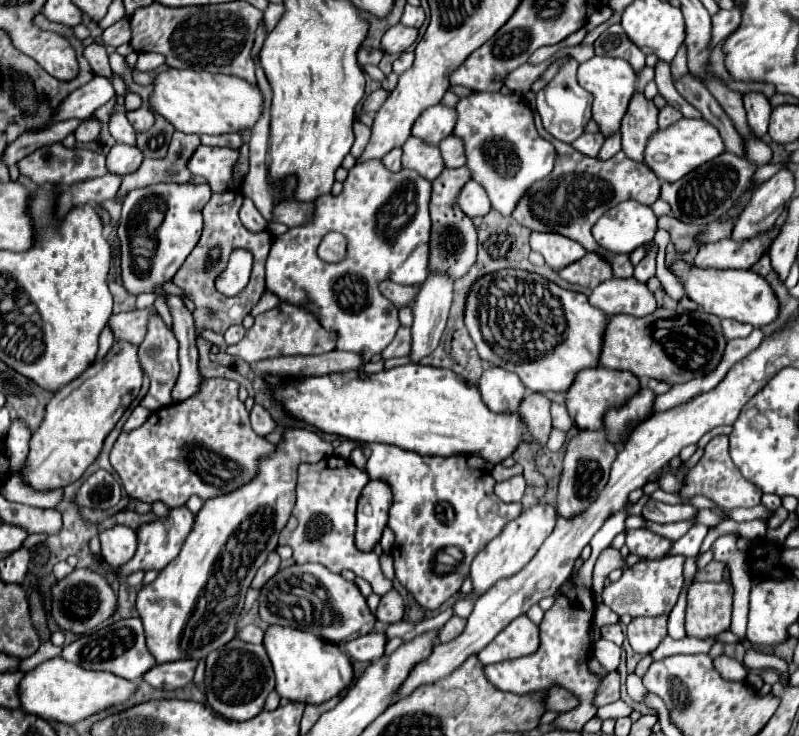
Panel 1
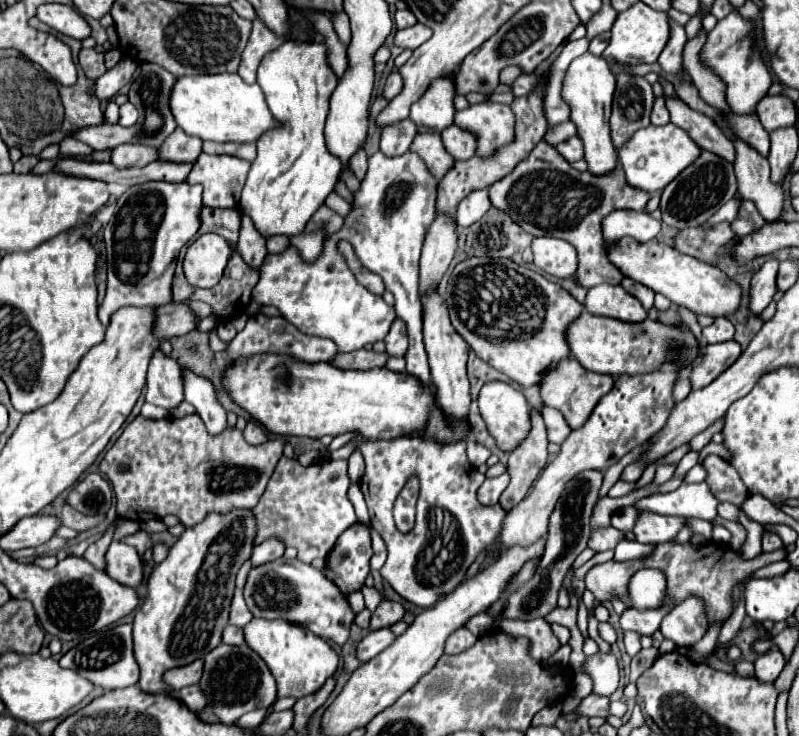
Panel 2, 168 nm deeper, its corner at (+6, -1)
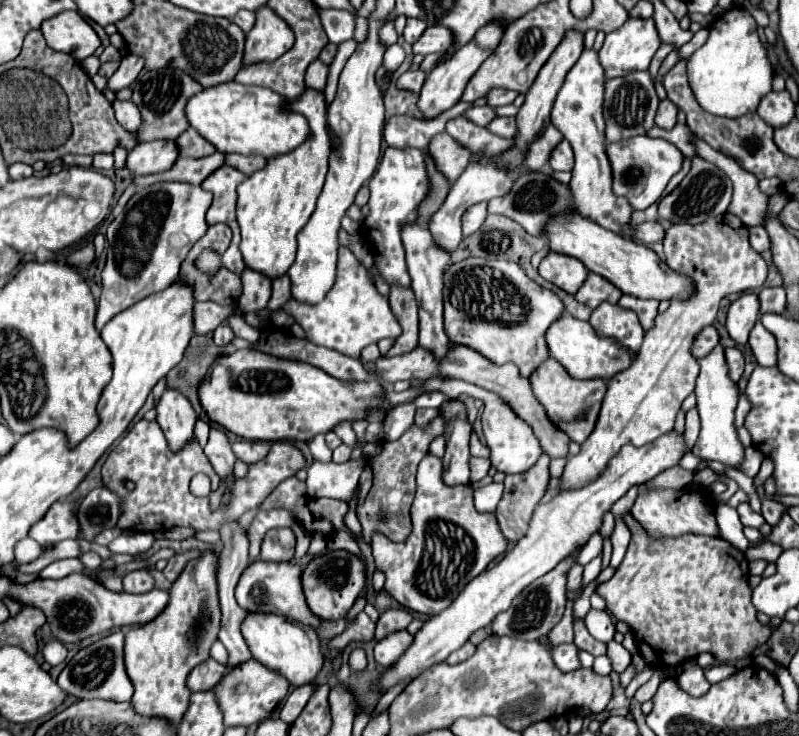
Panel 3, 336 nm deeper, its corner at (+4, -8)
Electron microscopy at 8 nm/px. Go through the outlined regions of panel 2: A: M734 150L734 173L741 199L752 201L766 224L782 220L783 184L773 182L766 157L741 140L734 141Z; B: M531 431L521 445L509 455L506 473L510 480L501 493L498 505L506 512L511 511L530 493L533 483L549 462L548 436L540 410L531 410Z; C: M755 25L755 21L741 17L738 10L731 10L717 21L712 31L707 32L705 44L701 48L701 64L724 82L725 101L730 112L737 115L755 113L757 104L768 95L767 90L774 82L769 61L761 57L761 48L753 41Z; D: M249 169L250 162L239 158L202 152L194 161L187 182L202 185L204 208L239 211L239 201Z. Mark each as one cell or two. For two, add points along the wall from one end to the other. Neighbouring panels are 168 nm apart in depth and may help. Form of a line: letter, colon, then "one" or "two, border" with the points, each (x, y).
A: one
B: one
C: one
D: one

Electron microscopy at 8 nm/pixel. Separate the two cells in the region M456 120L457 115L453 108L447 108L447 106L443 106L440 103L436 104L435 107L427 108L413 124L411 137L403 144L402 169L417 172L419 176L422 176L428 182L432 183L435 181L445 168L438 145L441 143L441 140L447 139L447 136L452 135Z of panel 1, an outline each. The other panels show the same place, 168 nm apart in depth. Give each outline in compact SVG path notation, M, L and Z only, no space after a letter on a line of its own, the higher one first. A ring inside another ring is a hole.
M440 103L436 104L419 116L413 124L411 136L427 144L428 147L438 146L441 140L452 135L456 120L455 109L447 108Z
M413 136L403 144L401 164L402 169L417 172L431 183L445 168L438 146L428 147Z

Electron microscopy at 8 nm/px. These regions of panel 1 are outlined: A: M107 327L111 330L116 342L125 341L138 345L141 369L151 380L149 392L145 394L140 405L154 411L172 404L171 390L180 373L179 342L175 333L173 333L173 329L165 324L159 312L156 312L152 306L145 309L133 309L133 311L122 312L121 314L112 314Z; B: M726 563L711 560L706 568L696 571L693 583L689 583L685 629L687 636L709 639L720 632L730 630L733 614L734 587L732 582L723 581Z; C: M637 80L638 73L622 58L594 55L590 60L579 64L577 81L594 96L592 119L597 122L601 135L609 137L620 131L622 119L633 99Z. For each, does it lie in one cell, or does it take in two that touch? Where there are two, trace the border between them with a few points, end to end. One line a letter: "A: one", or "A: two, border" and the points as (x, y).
A: two, border (154, 310), (147, 317), (145, 333), (138, 345)
B: two, border (722, 580), (715, 582), (694, 581)
C: one

